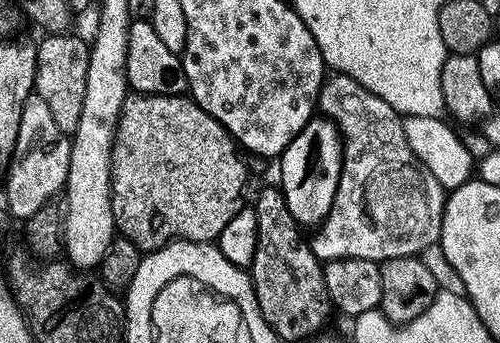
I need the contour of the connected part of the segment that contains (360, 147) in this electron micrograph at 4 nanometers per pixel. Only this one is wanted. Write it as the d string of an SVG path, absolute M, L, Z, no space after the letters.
M336 73L330 74L325 82L321 84L321 94L317 96L317 106L324 118L332 119L336 123L337 130L341 133L341 148L345 152L343 153L343 169L339 177L339 189L335 193L335 201L331 205L325 222L321 224L319 230L314 234L318 235L312 236L311 239L311 246L315 257L322 261L331 259L362 259L363 261L375 261L382 264L386 263L389 259L398 259L408 255L420 256L422 253L425 253L421 251L427 250L432 243L434 246L441 238L441 226L443 225L447 191L446 188L439 185L439 181L435 181L435 177L431 177L431 169L427 169L427 165L423 165L423 161L419 161L419 157L415 157L411 145L407 145L407 133L405 132L402 116L398 115L395 109L391 109L391 105L387 105L387 101L375 97L375 93L366 91L365 87L359 85L359 81L355 81L350 75L338 75Z

